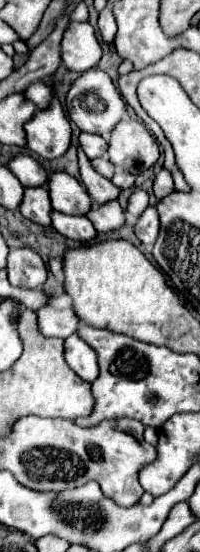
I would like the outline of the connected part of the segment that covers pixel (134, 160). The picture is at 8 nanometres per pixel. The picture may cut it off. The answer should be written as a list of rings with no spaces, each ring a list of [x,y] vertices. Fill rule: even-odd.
[[[121,119],[109,139],[109,161],[133,175],[149,169],[159,159],[159,145],[137,119]]]

